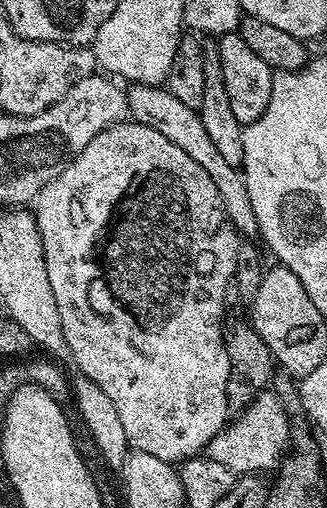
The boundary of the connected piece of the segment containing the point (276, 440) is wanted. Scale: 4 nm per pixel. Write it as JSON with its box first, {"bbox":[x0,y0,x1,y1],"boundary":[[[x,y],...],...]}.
{"bbox":[207,388,292,476],"boundary":[[[265,388],[247,408],[239,411],[232,421],[209,440],[207,457],[230,468],[237,476],[275,471],[282,459],[289,453],[288,441],[292,438],[292,426],[288,423],[289,411],[276,395],[275,389]]]}

